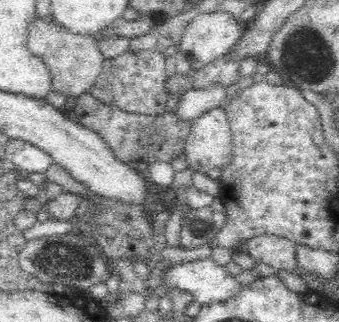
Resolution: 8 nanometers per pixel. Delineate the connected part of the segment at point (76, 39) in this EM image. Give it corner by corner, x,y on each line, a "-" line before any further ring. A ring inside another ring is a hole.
36,16
28,24
29,36
27,47
32,54
43,59
51,74
51,90
60,92
70,98
78,98
80,94
88,93
94,86
98,74
102,70
105,58
94,37
73,35
64,27
56,24
54,19

